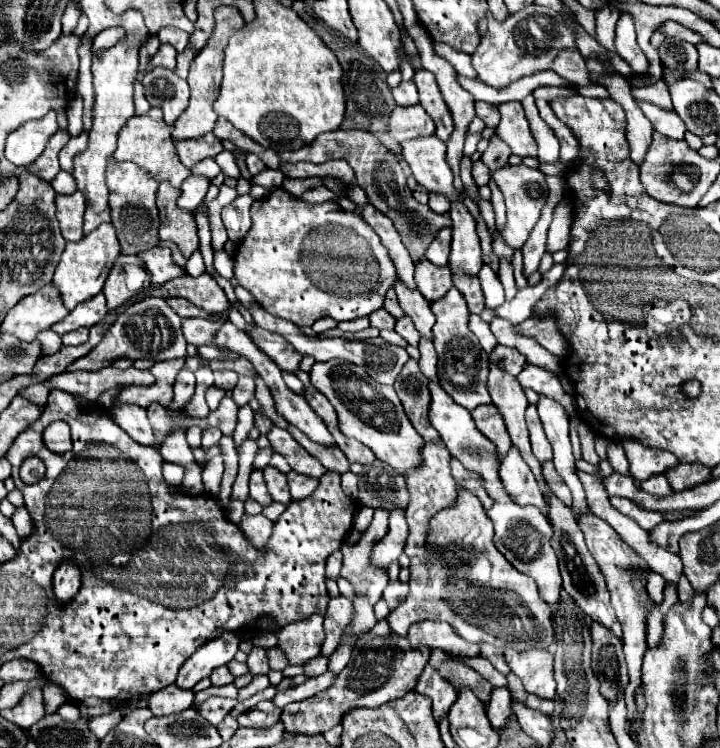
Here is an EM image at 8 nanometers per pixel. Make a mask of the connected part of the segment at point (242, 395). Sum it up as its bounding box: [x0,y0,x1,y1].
[233,375,255,407]

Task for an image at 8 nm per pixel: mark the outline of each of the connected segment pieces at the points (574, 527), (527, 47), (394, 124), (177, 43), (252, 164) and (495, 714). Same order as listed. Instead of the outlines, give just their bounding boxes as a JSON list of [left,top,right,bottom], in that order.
[[547,487,623,639],[471,5,577,89],[389,105,435,143],[157,27,189,53],[245,153,266,176],[485,687,511,729]]

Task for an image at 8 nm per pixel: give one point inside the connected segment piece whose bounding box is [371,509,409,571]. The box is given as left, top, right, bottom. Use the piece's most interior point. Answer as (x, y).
(388, 550)

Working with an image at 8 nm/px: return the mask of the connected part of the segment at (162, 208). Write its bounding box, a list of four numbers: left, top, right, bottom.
[157,183,199,259]

